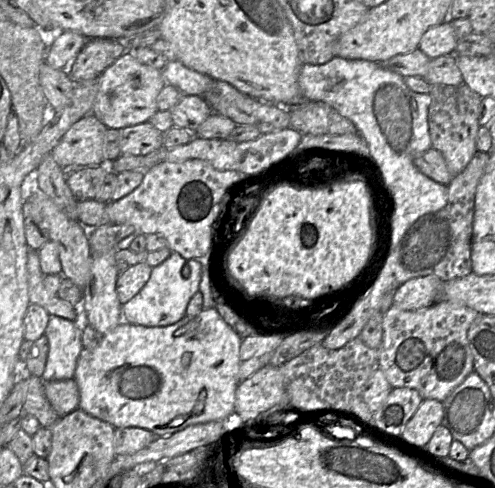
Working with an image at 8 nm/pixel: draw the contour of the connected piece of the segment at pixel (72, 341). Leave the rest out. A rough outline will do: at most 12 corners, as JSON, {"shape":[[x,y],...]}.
{"shape":[[51,316],[41,379],[74,377],[83,323]]}

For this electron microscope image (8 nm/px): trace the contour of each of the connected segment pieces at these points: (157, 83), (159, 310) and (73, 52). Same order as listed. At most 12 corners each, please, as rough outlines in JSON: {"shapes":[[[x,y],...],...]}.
{"shapes":[[[126,51],[99,76],[91,113],[108,129],[148,122],[165,84]],[[177,252],[122,305],[122,322],[174,324],[199,290],[201,262]],[[58,31],[51,39],[45,62],[67,70],[87,39]]]}

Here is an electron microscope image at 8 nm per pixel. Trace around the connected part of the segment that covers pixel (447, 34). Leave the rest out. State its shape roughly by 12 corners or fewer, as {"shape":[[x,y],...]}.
{"shape":[[450,21],[429,28],[418,48],[430,59],[454,54]]}

